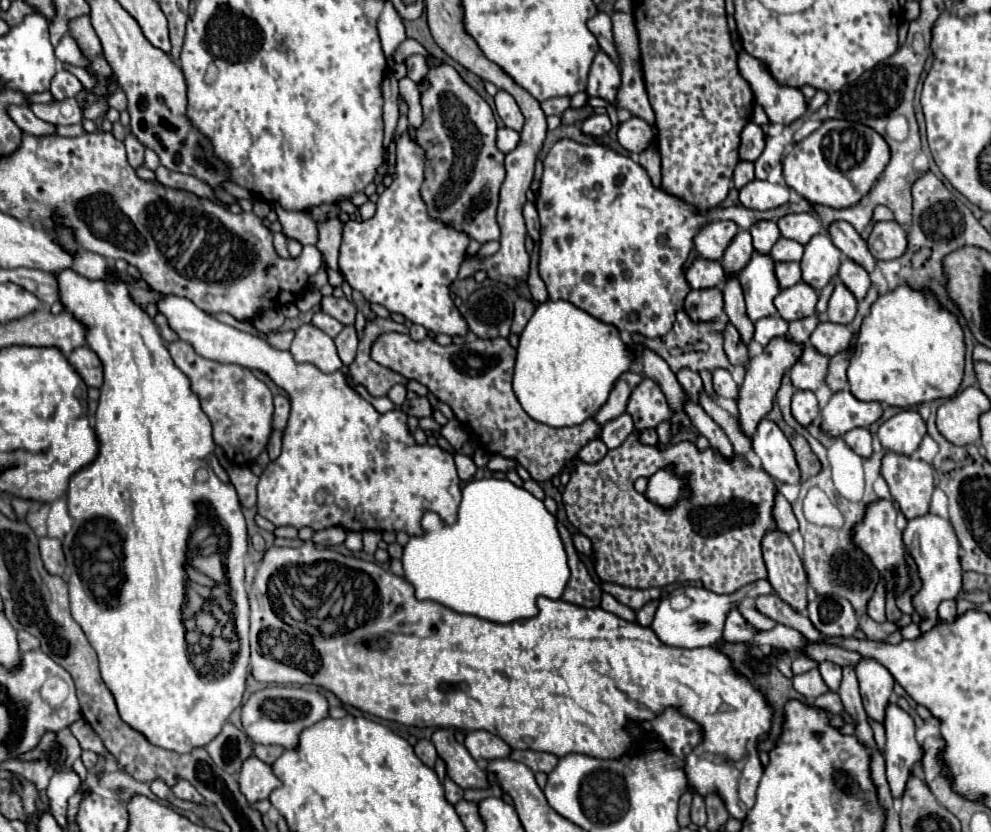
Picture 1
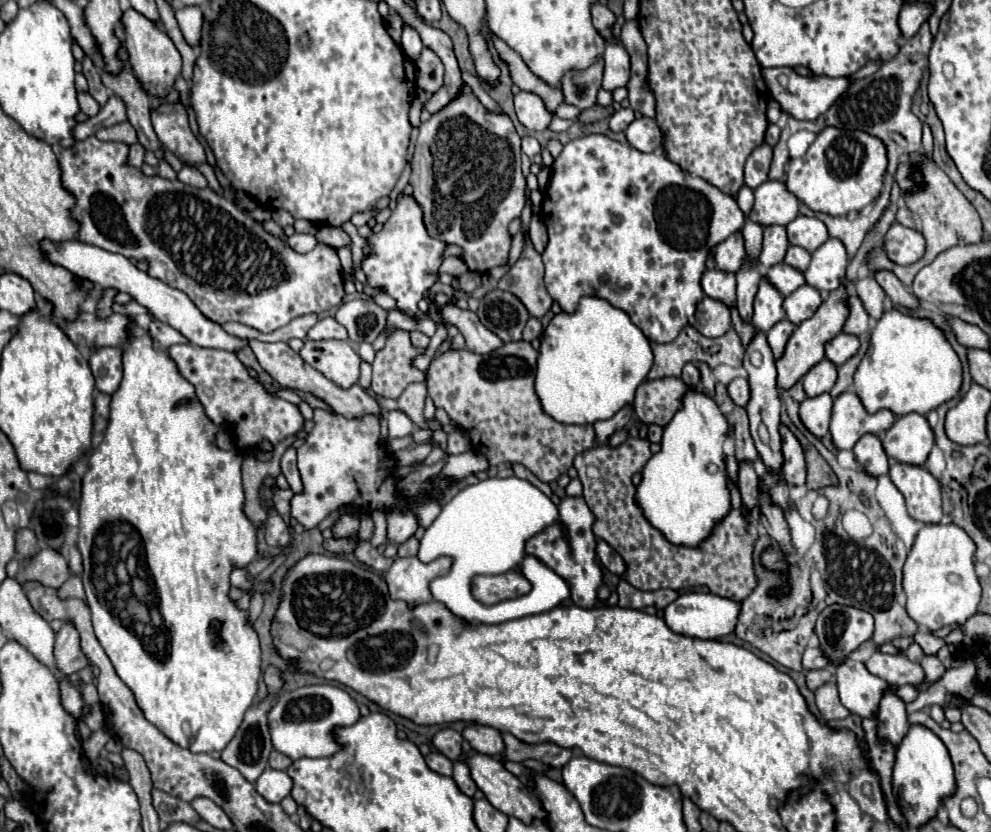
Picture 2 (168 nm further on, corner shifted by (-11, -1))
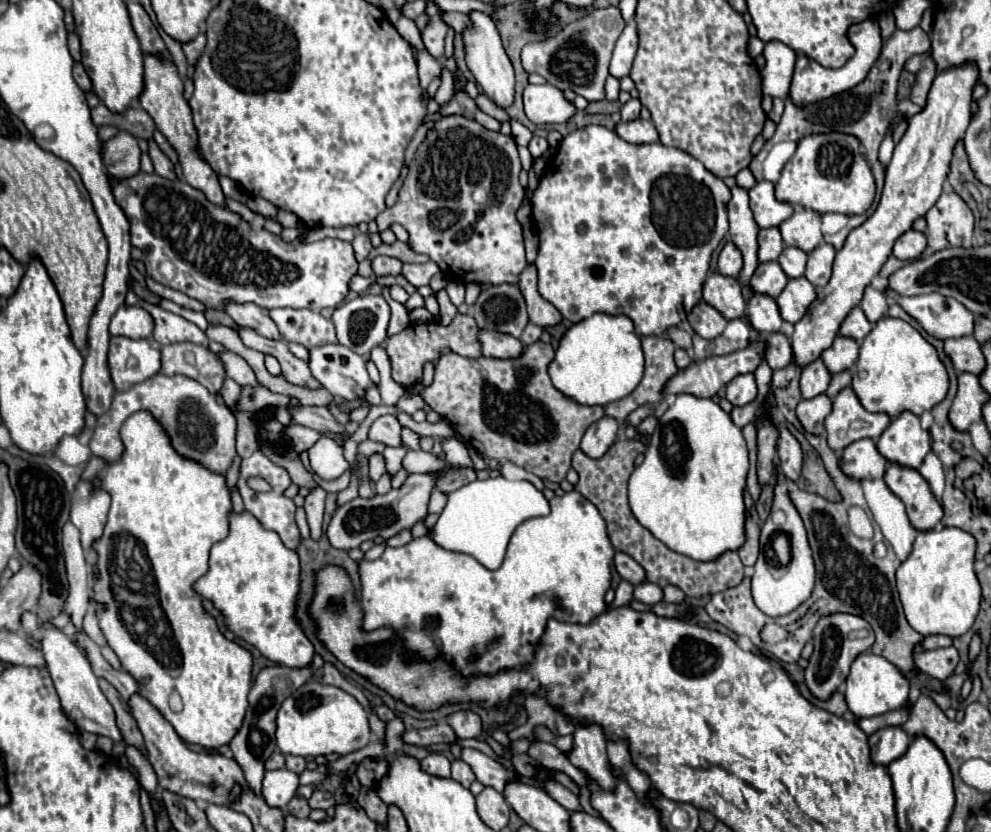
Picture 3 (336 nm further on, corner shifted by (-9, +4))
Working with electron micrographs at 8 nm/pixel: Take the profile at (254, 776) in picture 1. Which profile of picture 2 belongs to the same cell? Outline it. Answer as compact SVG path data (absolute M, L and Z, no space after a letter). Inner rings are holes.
M266 768L260 778L256 780L256 790L260 796L264 796L268 802L280 802L284 796L290 794L292 790L292 778L282 772L282 770L274 770L274 768Z

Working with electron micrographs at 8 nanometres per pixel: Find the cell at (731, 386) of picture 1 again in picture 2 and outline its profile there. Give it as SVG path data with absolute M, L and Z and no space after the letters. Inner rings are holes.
M734 378L728 384L728 394L730 398L738 404L738 406L746 406L748 398L750 398L750 388L748 388L748 380L746 378Z

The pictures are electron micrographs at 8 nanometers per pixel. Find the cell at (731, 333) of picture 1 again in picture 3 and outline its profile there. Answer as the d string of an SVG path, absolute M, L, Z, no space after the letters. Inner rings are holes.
M734 185L730 189L732 199L728 203L728 219L730 219L730 241L742 251L744 255L744 267L740 273L740 283L744 285L744 297L752 295L752 289L748 285L752 273L758 267L758 231L760 227L756 225L752 211L748 207L748 191L740 185Z

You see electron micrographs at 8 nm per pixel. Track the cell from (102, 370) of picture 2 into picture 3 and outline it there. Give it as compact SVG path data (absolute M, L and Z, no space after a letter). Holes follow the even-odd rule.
M111 336L108 367L116 389L126 391L162 369L160 349L152 347L146 339Z

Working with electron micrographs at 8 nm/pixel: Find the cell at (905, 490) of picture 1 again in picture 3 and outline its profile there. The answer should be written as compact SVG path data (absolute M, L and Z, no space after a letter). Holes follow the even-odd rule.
M890 463L884 481L888 489L904 503L908 519L916 531L930 531L942 519L942 505L934 499L928 483L914 469Z

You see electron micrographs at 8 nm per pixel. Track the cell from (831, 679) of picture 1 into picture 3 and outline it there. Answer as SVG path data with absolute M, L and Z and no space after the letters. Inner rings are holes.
M862 653L850 669L850 675L846 679L846 703L852 709L852 713L856 717L874 717L874 715L882 715L886 711L894 711L906 705L908 701L908 691L910 691L910 683L906 679L906 675L888 659L882 659L874 653Z

